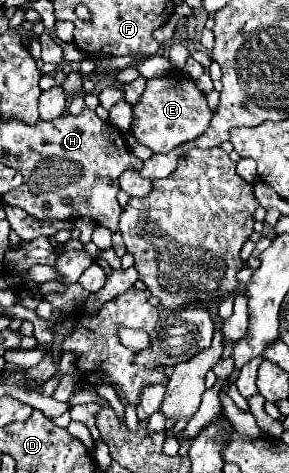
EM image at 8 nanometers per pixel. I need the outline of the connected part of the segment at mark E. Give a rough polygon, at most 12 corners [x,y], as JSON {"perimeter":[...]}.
{"perimeter":[[183,75],[147,79],[131,133],[153,153],[197,139],[211,109]]}

